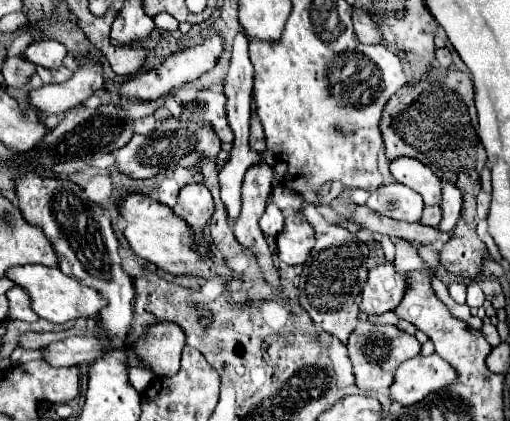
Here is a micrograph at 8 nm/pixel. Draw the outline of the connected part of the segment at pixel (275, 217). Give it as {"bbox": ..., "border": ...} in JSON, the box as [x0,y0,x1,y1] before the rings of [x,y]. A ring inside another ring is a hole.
{"bbox":[260,201,284,237],"border":[[[272,201],[266,205],[266,211],[260,217],[260,227],[266,235],[272,235],[272,237],[276,237],[284,229],[284,215]]]}

